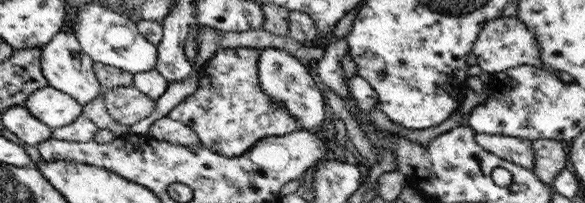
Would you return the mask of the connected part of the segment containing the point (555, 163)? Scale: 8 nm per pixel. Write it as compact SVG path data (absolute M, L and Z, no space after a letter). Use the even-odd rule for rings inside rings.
M538 139L531 141L534 166L533 175L544 184L551 186L557 172L564 169L566 158L560 141L552 139Z

